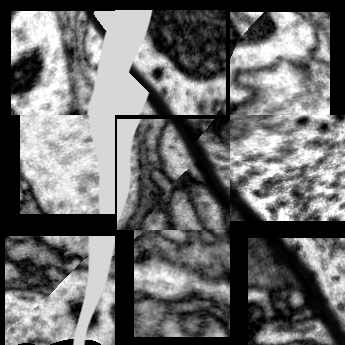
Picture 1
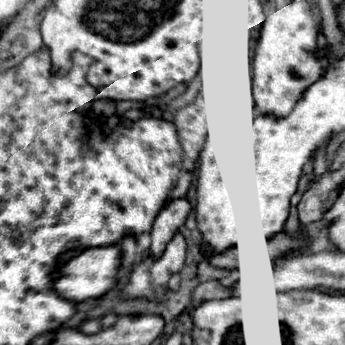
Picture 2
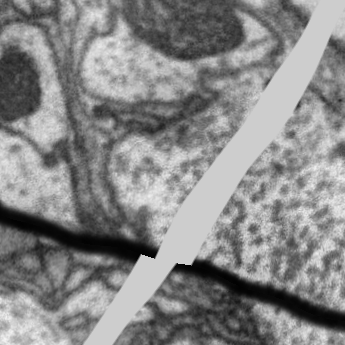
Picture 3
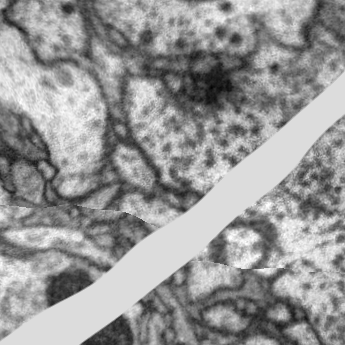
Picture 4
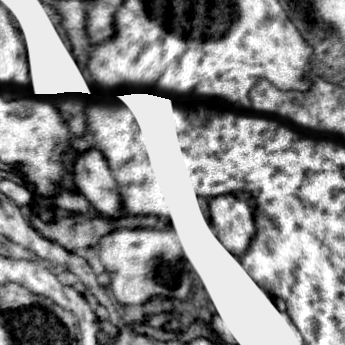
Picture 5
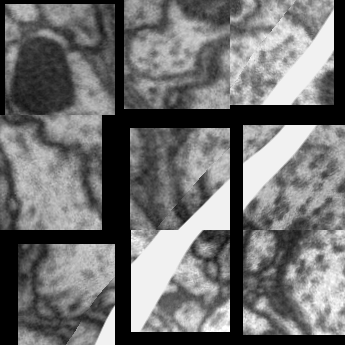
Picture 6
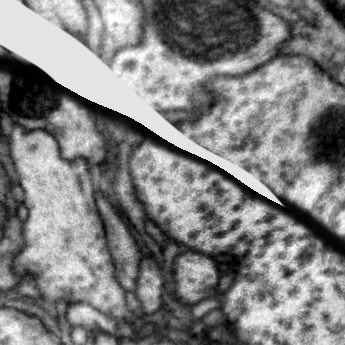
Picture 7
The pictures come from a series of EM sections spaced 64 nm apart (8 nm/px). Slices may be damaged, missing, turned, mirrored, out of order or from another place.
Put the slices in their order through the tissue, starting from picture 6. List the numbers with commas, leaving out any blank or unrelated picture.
6, 7, 3, 1, 2, 4, 5

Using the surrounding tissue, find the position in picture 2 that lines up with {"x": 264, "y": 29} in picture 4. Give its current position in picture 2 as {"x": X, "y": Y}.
{"x": 75, "y": 66}

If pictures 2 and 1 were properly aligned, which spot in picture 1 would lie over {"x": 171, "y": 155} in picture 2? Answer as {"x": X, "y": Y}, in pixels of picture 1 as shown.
{"x": 164, "y": 147}

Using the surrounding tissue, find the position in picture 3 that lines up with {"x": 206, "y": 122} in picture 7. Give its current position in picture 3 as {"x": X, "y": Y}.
{"x": 185, "y": 116}

